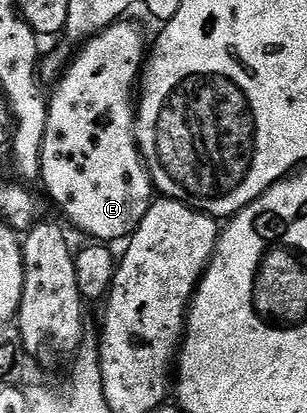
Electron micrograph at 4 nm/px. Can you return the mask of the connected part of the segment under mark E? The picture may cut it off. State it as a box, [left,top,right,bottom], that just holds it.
[40,21,155,245]

